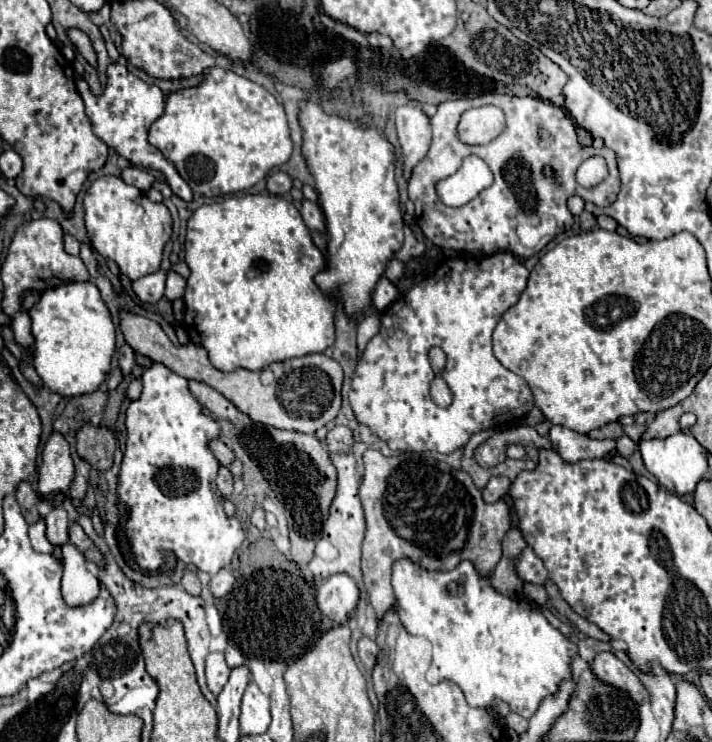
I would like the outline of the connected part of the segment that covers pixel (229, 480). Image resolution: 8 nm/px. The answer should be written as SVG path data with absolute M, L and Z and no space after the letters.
M219 465L219 473L217 473L217 487L219 487L219 491L223 493L223 497L225 497L225 499L227 499L227 497L231 497L231 493L233 493L233 477L231 477L229 467L225 467L225 465Z

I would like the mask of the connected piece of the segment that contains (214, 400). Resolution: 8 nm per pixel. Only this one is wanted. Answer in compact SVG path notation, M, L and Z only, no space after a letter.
M189 381L189 389L197 397L197 401L205 409L209 409L217 419L227 419L237 427L239 443L259 463L259 469L263 471L265 479L269 481L277 497L285 503L285 507L291 509L291 517L295 523L291 525L293 561L299 565L309 563L315 553L315 537L321 533L321 527L329 517L329 507L337 491L337 471L329 459L327 449L319 443L315 435L275 429L251 421L247 415L239 413L239 409L229 399L225 399L219 391L215 391L213 387L201 381Z

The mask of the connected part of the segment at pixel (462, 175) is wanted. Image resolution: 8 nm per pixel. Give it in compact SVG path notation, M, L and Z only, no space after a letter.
M477 155L471 159L475 159L475 163L465 163L457 171L457 175L451 175L437 183L439 199L447 207L459 207L469 203L475 195L479 195L479 191L487 189L493 183L493 175L487 163Z

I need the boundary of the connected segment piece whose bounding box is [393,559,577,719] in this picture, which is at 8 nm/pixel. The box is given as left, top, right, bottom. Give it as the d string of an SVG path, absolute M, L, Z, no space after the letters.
M399 559L393 565L393 591L397 597L397 613L411 635L421 635L433 645L433 661L427 671L429 683L453 681L463 691L471 707L489 707L493 699L501 699L513 713L531 717L541 701L555 695L559 683L571 679L571 659L577 655L577 645L559 633L539 607L533 607L525 597L503 597L491 587L491 579L475 573L473 563L459 563L453 571L423 571L409 559Z

